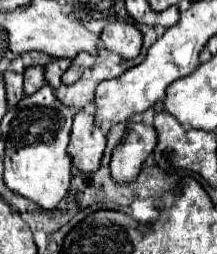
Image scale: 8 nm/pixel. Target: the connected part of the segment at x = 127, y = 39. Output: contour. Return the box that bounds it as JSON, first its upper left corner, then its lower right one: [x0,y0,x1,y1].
[101,20,143,60]

